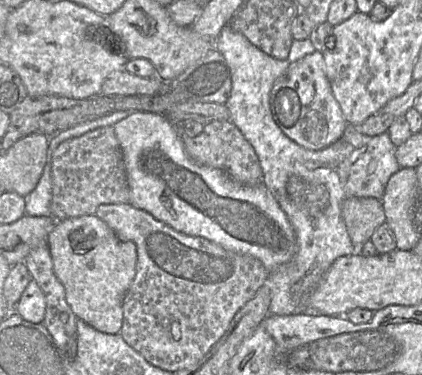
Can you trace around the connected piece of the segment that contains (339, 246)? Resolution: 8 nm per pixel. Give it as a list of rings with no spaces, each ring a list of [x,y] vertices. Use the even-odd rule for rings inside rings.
[[[226,25],[215,40],[215,48],[224,56],[232,79],[230,97],[226,102],[230,121],[254,148],[264,175],[264,183],[289,219],[297,239],[294,258],[272,271],[265,284],[271,291],[269,314],[285,316],[307,311],[307,301],[330,266],[340,257],[354,254],[357,249],[351,242],[341,216],[341,204],[348,197],[372,197],[381,200],[390,177],[401,169],[388,132],[368,136],[358,132],[344,132],[332,145],[321,150],[309,150],[288,138],[275,123],[270,109],[270,92],[275,81],[289,65],[316,49],[310,39],[294,40],[284,60],[275,59],[256,46],[243,34]]]

